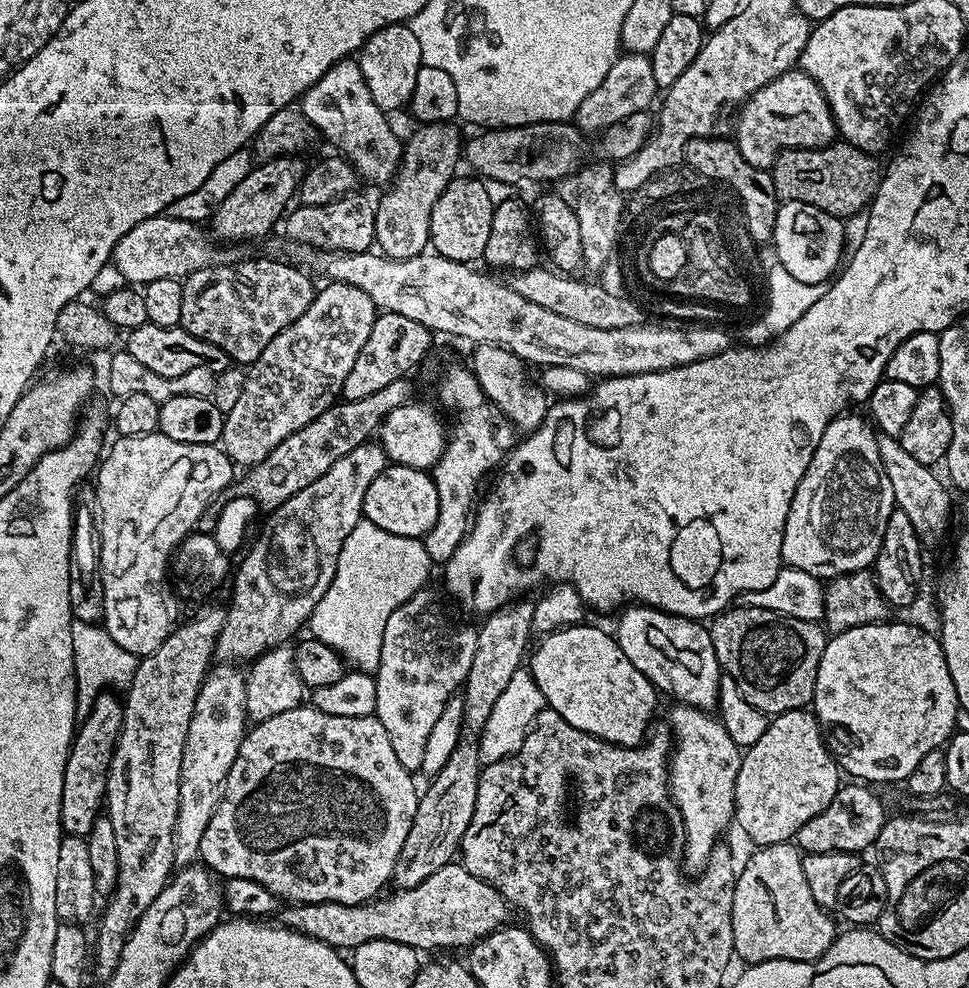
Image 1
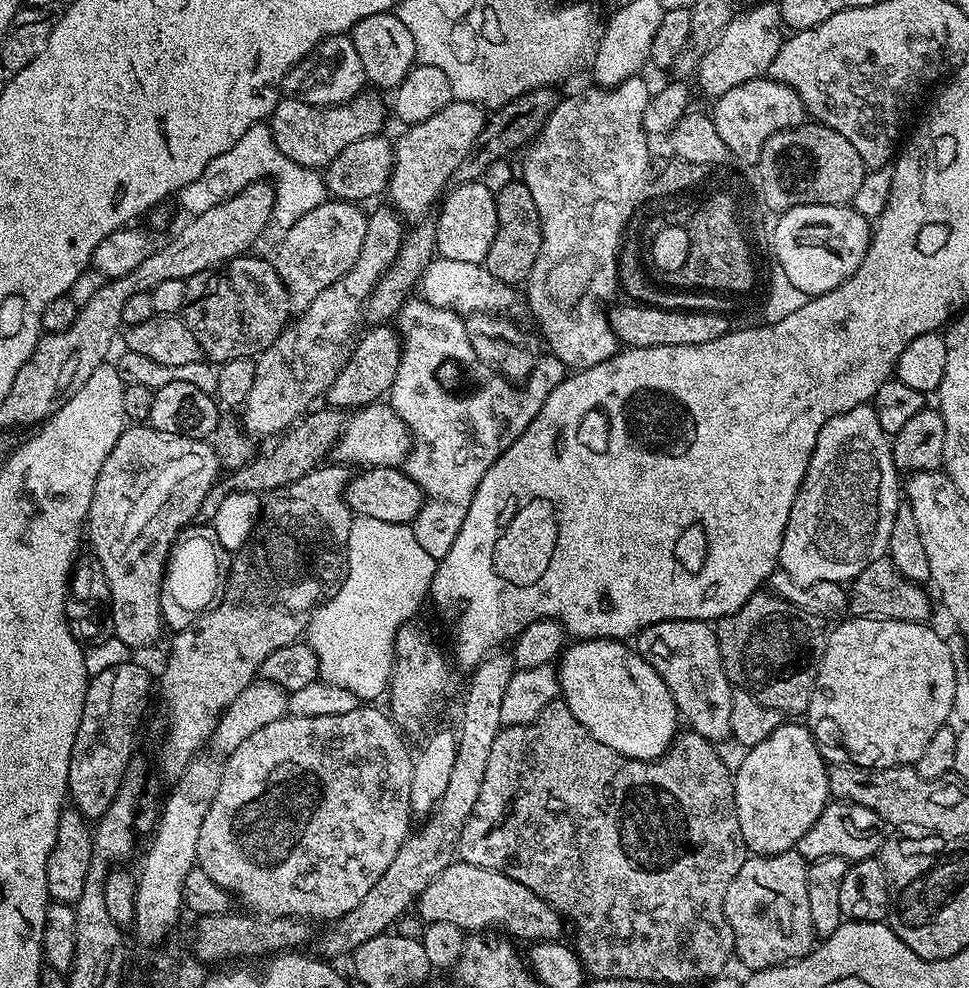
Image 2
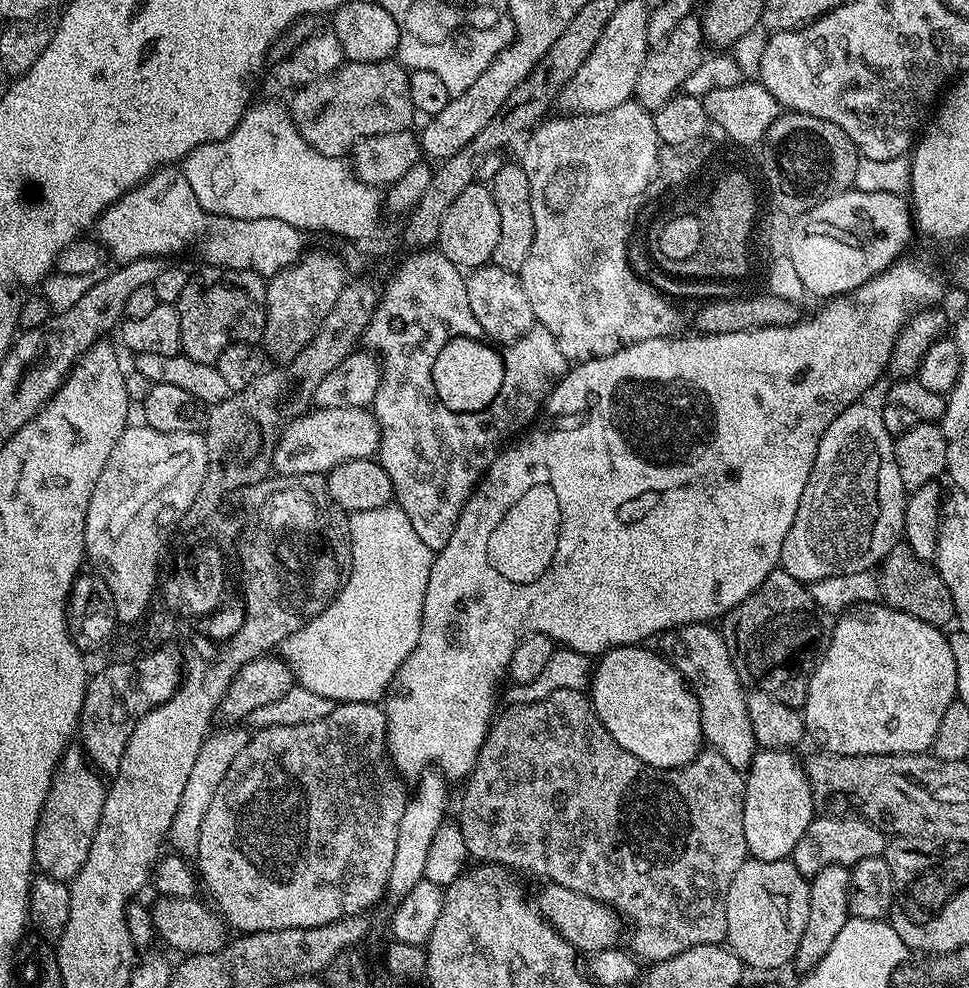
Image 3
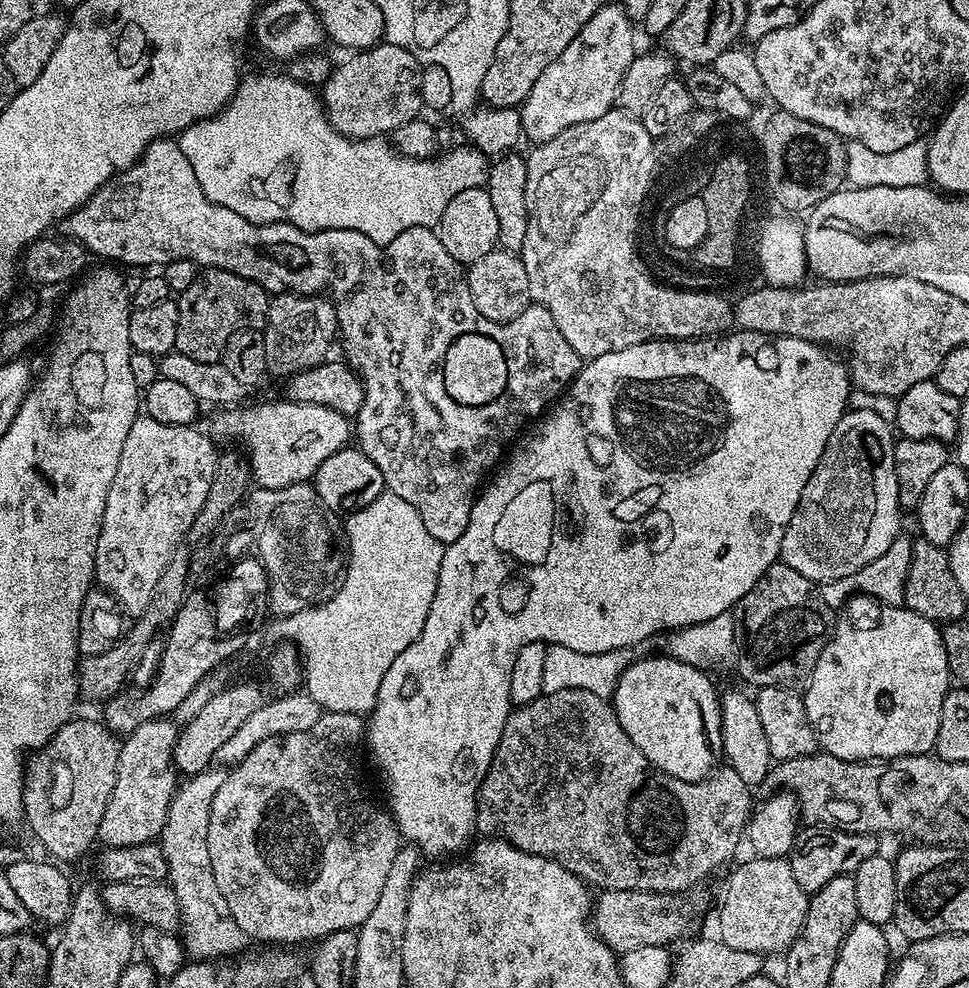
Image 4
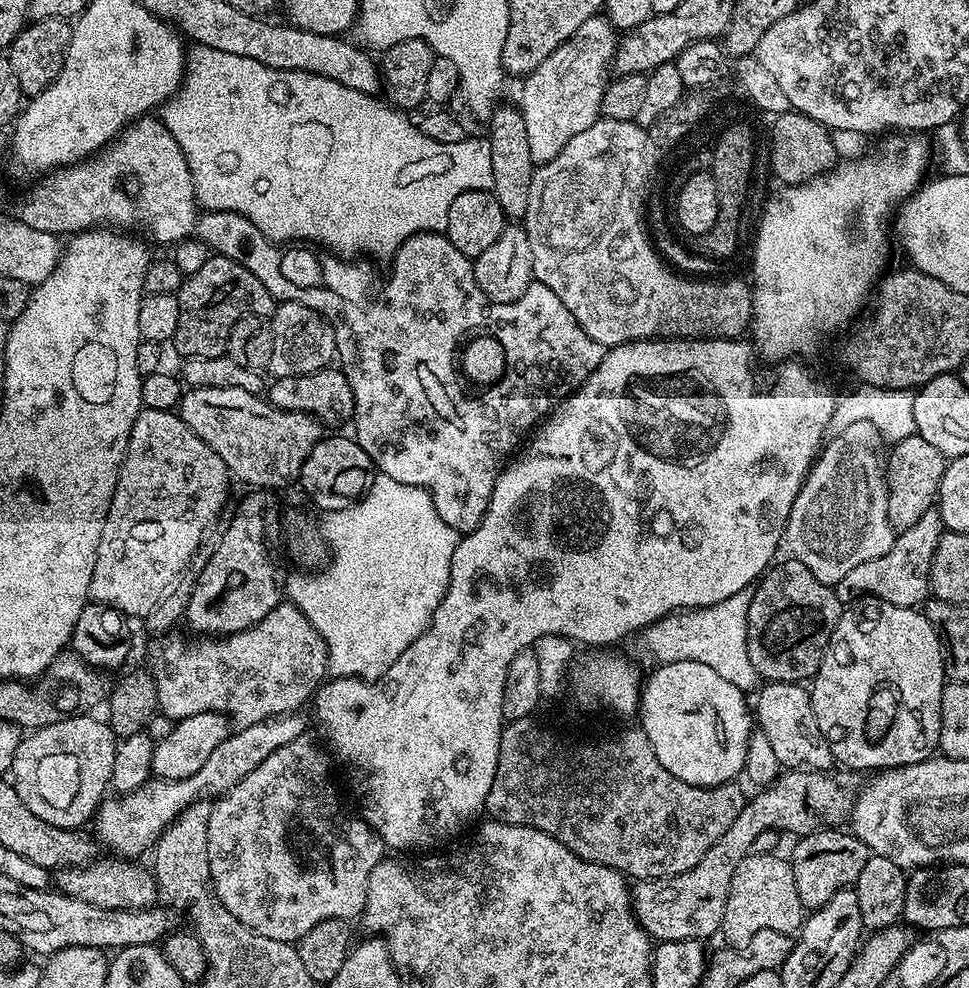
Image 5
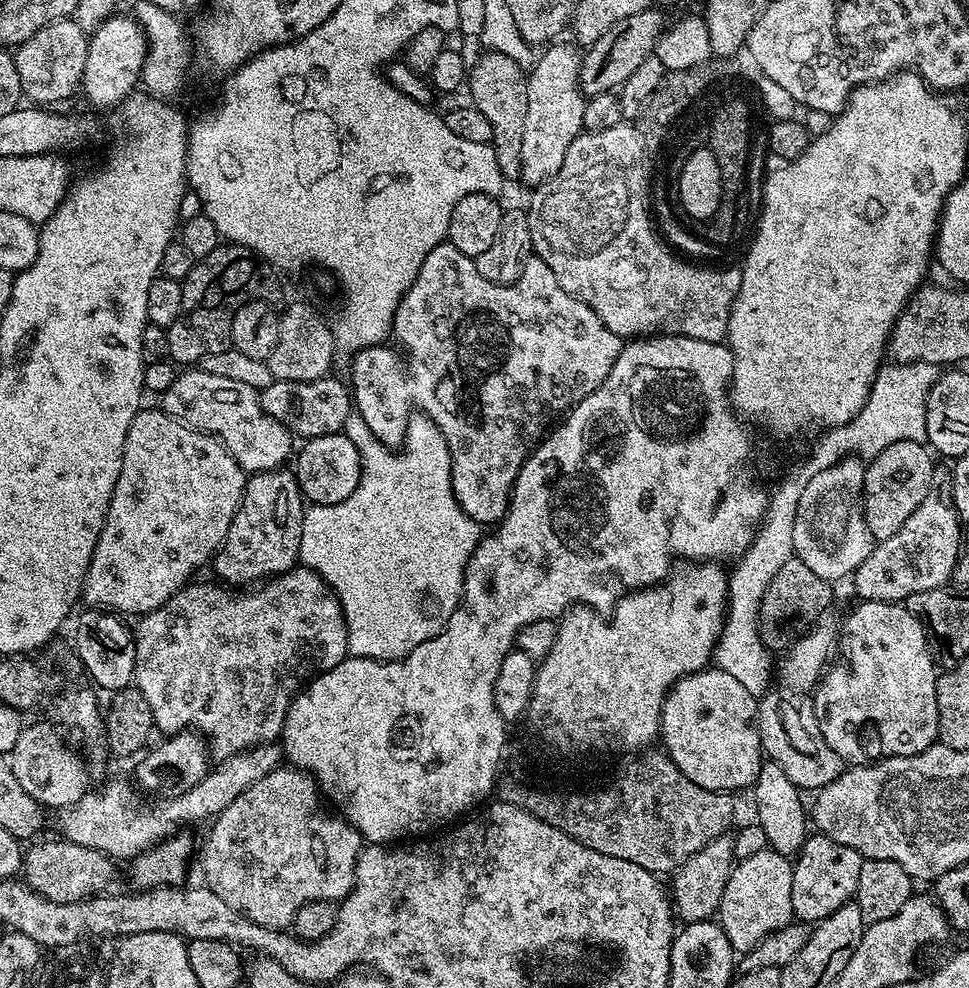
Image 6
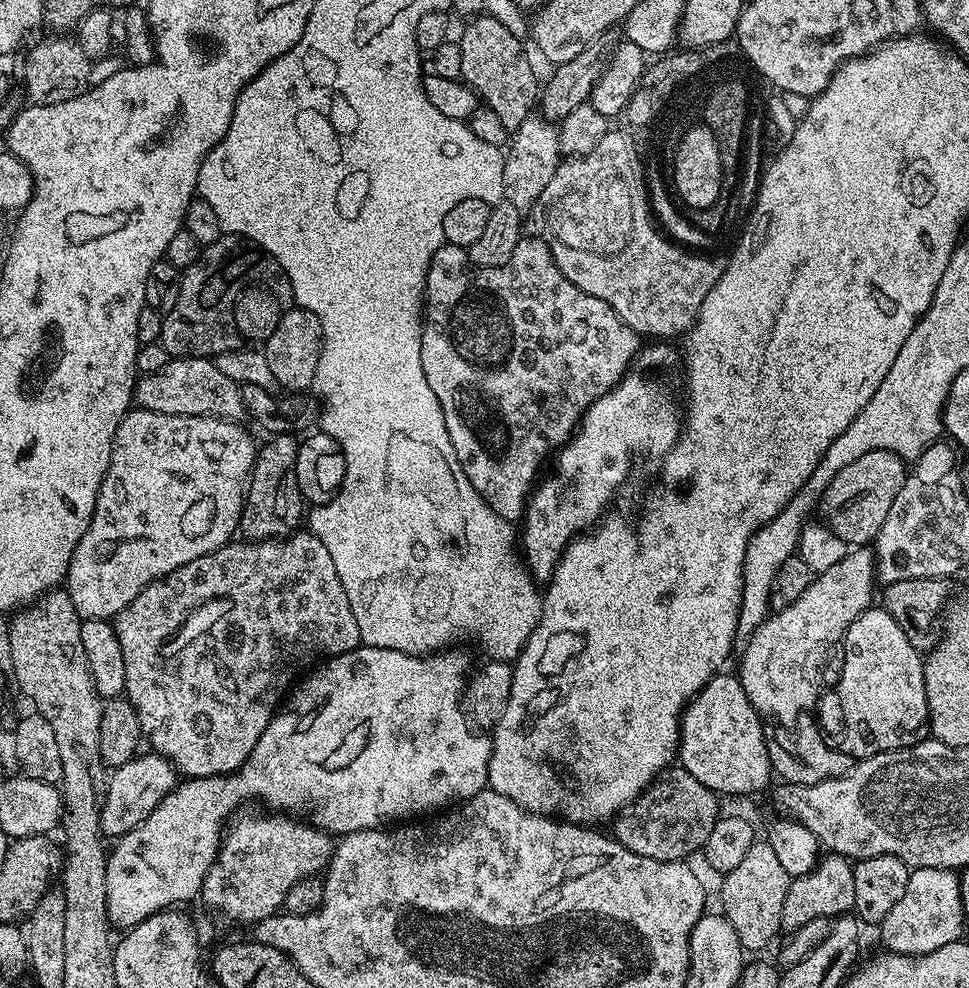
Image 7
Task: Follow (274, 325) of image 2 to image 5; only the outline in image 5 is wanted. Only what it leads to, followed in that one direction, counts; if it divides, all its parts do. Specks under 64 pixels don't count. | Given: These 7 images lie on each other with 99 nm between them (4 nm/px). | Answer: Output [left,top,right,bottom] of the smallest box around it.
[171,255,258,358]

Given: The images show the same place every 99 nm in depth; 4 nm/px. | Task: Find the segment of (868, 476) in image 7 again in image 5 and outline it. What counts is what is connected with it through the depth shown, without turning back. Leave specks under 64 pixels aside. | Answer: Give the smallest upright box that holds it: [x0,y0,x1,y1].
[887,436,945,530]

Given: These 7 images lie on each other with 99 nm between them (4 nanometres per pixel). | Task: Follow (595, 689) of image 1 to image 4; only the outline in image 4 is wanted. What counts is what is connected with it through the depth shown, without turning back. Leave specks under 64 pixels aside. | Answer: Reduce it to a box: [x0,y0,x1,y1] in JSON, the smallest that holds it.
[610,654,724,782]

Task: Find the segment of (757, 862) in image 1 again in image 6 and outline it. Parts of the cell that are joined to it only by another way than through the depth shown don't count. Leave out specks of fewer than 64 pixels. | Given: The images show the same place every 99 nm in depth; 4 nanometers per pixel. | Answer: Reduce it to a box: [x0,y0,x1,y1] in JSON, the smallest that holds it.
[718,847,793,954]

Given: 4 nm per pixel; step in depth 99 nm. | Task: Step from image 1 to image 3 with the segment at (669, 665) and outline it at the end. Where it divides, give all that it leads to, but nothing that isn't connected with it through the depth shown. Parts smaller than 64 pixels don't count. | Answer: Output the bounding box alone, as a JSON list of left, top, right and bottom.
[659,623,758,770]

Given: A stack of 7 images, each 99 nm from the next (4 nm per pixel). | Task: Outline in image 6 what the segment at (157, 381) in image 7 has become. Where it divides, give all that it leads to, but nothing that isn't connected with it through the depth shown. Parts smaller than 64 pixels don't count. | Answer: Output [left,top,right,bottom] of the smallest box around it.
[158,366,293,473]

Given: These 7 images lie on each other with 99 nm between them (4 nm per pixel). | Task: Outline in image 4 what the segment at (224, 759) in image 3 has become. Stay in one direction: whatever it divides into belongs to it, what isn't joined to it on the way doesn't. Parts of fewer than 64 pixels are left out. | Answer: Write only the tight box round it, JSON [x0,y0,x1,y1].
[158,766,250,961]

